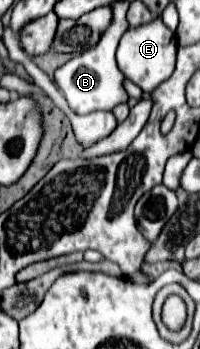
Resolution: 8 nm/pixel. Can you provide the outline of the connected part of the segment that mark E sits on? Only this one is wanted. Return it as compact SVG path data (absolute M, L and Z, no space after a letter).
M156 18L154 22L146 26L130 28L122 36L118 44L118 52L116 52L116 62L128 80L138 84L144 92L152 92L156 86L160 86L166 78L172 76L174 64L176 64L176 50L178 50L178 42L176 42L174 32L170 32L162 24L162 20Z

